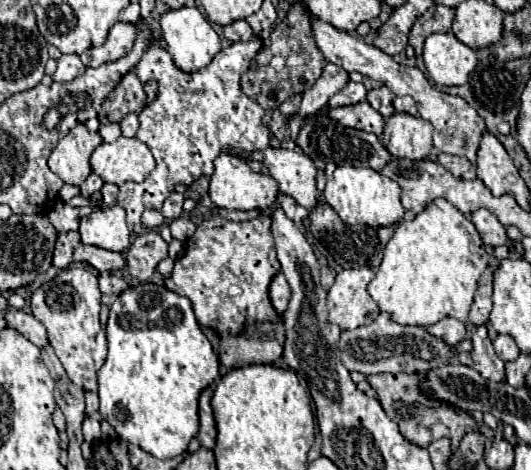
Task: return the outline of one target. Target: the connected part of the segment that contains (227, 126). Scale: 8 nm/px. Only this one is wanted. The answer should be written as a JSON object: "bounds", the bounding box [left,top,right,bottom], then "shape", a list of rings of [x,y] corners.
{"bounds":[118,40,270,234],"shape":[[[262,40],[234,42],[234,44],[226,46],[224,50],[220,50],[206,68],[202,68],[198,72],[190,72],[190,74],[176,68],[174,62],[172,62],[172,56],[166,50],[162,50],[160,46],[156,46],[156,44],[152,44],[148,48],[148,52],[142,56],[142,60],[136,66],[134,72],[140,78],[142,84],[156,82],[158,92],[156,92],[154,102],[148,108],[144,108],[144,112],[138,114],[140,128],[138,128],[136,138],[142,140],[150,148],[150,152],[154,154],[156,168],[142,184],[128,182],[128,184],[120,186],[120,202],[118,204],[126,210],[126,220],[128,220],[128,228],[130,228],[132,234],[142,234],[144,232],[144,226],[142,226],[142,220],[140,220],[144,210],[148,210],[148,208],[160,210],[162,208],[164,202],[158,202],[160,200],[158,194],[170,194],[176,184],[188,184],[190,186],[200,176],[212,176],[214,160],[222,154],[222,150],[226,154],[238,156],[242,160],[248,160],[256,150],[268,148],[270,128],[264,126],[264,122],[262,122],[264,108],[260,108],[260,104],[256,104],[254,100],[248,100],[248,96],[244,96],[244,92],[240,90],[240,76],[252,64],[256,52],[260,50],[260,44],[262,44]]]}

